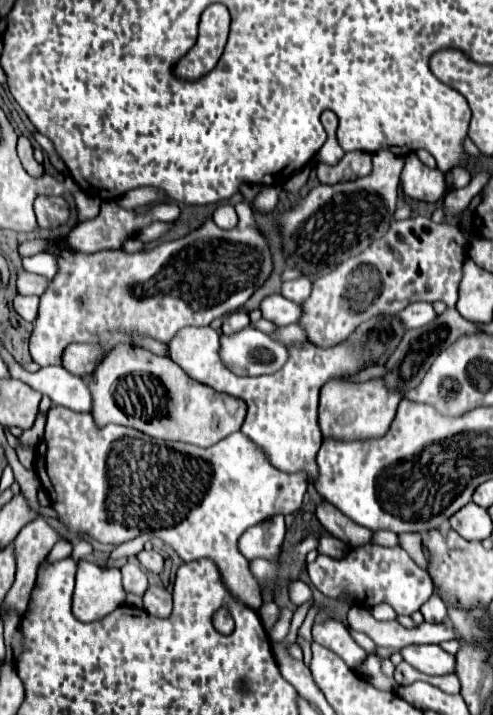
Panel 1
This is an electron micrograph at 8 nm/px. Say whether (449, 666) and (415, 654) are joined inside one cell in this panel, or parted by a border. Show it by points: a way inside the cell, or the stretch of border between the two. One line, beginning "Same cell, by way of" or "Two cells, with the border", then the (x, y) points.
Same cell, by way of (431, 660)

